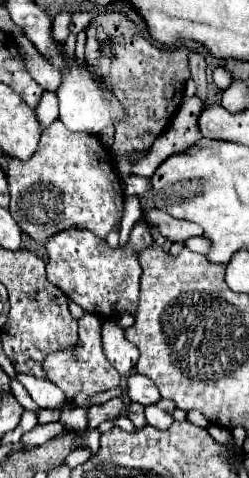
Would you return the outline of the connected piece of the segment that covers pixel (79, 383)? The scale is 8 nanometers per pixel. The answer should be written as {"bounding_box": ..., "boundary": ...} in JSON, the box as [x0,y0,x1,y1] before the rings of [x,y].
{"bounding_box":[43,313,121,407],"boundary":[[[85,313],[85,317],[79,321],[77,345],[67,347],[63,351],[55,351],[53,355],[47,355],[47,359],[43,361],[43,369],[47,379],[53,381],[57,387],[61,387],[67,401],[75,407],[91,407],[93,395],[109,391],[111,387],[117,387],[121,383],[121,375],[115,371],[115,367],[107,361],[103,353],[101,321],[91,313]]]}

